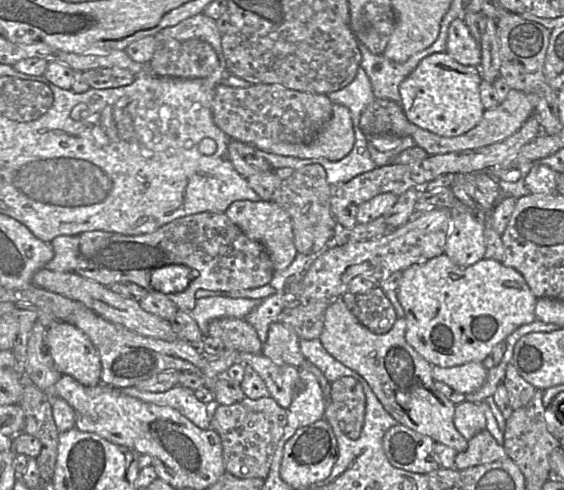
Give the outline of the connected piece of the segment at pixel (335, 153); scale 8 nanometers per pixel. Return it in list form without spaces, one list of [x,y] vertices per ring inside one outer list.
[[[334,103],[331,118],[308,144],[275,143],[268,139],[255,142],[258,150],[268,153],[312,159],[323,157],[330,161],[344,158],[353,148],[355,134],[348,107]]]

